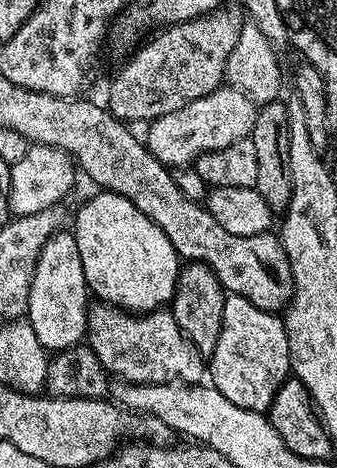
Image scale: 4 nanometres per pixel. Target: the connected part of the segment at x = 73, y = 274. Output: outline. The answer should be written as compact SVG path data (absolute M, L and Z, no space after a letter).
M53 233L47 244L41 248L32 273L26 321L48 352L68 350L85 341L89 305L90 291L86 272L82 272L82 256L78 256L75 233Z

